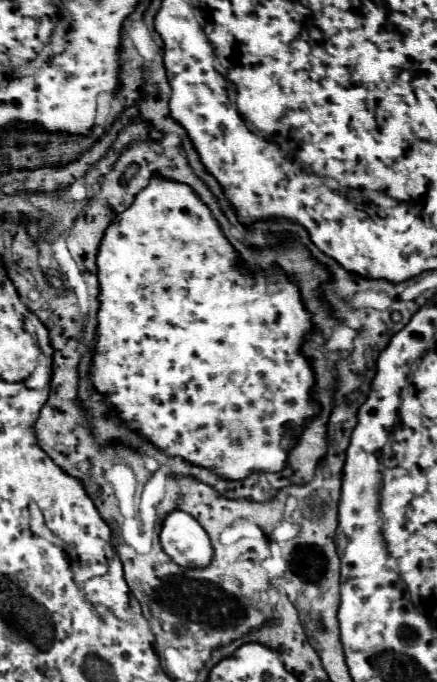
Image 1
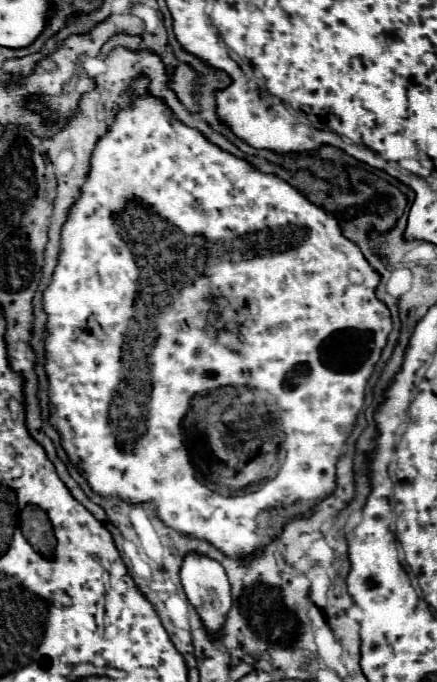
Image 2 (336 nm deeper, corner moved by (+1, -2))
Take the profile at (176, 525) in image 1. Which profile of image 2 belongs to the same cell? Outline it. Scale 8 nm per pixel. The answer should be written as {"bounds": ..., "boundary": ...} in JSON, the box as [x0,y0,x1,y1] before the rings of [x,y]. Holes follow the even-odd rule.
{"bounds":[181,551,231,637],"boundary":[[[191,551],[185,555],[183,559],[183,565],[181,565],[181,585],[185,589],[185,595],[187,599],[191,601],[191,605],[197,609],[203,625],[207,627],[207,633],[211,637],[217,635],[217,631],[223,627],[225,623],[225,615],[227,611],[231,609],[231,591],[229,591],[229,581],[227,581],[227,575],[225,575],[225,569],[221,567],[221,563],[217,563],[215,559],[203,555],[203,553],[197,553],[197,551]]]}

